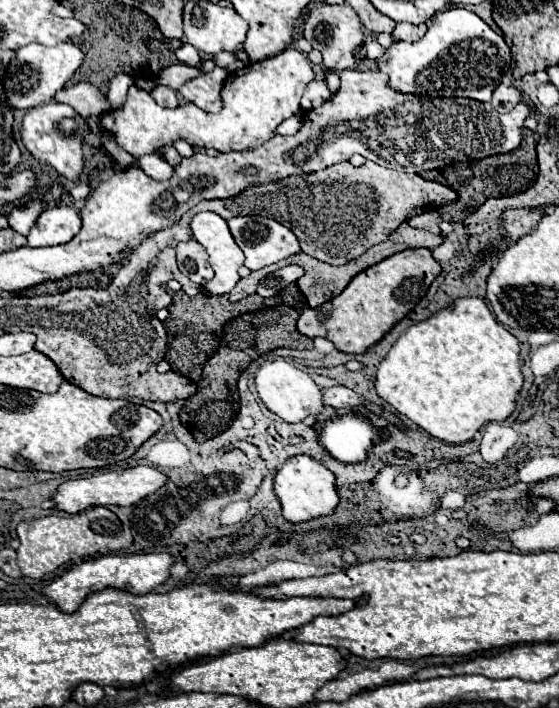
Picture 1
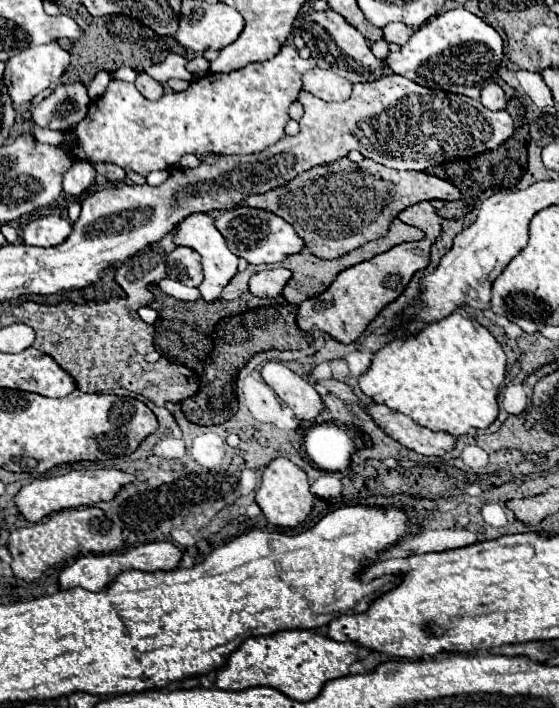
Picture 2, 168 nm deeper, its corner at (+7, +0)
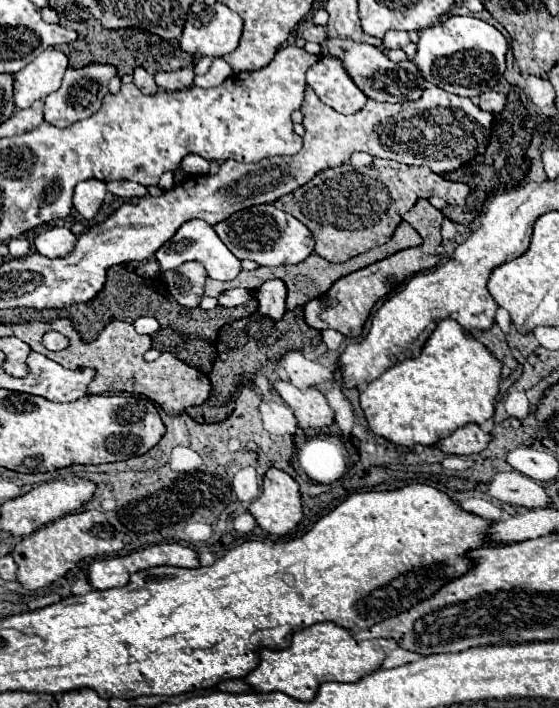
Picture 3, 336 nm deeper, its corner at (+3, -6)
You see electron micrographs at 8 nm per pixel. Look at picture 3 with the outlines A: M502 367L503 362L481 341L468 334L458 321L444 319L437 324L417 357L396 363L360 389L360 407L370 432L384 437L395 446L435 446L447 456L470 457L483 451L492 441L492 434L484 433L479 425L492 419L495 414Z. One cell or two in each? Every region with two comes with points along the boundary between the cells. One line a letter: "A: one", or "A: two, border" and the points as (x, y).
A: two, border (478, 426), (474, 423), (459, 426), (446, 436), (441, 436), (434, 445)

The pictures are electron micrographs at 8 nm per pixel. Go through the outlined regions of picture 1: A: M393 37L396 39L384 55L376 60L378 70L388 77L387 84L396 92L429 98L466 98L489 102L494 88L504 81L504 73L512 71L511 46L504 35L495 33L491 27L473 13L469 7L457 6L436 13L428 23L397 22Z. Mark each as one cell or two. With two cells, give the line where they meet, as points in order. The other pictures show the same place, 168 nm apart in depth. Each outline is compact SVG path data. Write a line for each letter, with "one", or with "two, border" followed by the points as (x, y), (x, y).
A: two, border (428, 23), (426, 32), (418, 40), (396, 40)

